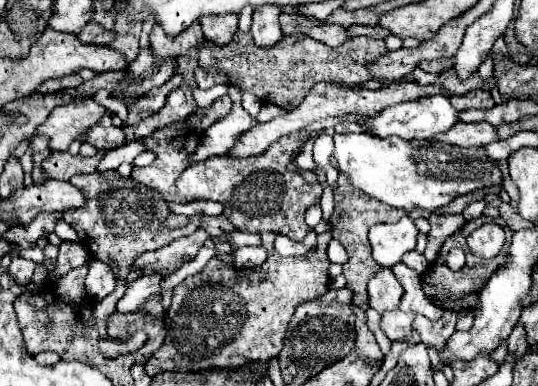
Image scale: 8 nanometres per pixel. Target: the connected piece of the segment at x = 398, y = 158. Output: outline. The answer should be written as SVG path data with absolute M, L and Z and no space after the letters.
M335 134L333 140L333 158L351 186L407 212L415 208L441 208L461 194L499 184L503 178L495 162L483 154L483 148L463 150L433 140L403 140L397 136L379 138L373 134Z

